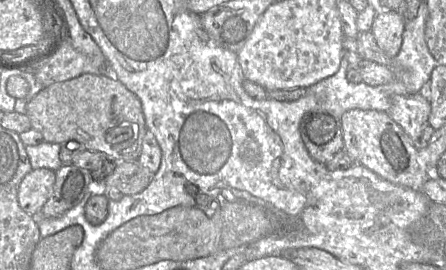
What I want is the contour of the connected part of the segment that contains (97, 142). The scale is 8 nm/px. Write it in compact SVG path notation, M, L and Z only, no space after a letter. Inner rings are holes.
M110 73L82 74L63 82L56 82L39 91L26 105L31 127L39 131L43 140L61 144L76 140L84 149L102 152L114 161L137 161L147 131L139 98Z

